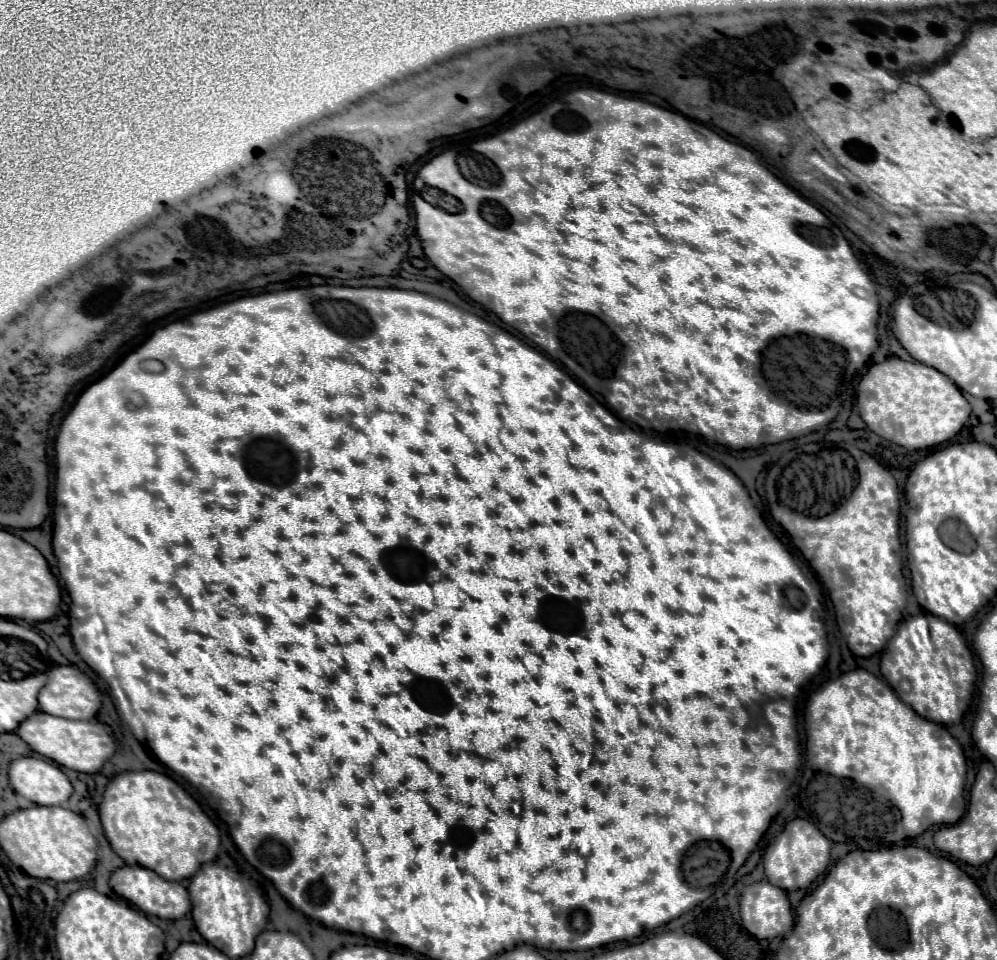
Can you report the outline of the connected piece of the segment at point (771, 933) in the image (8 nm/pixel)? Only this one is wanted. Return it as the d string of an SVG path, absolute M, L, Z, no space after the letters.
M764 881L744 887L740 897L742 925L756 939L782 937L794 927L792 907L784 889Z

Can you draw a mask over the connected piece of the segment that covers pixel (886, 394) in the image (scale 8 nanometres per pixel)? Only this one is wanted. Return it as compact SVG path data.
M888 357L868 369L858 383L856 405L870 431L906 449L924 449L944 443L952 439L970 417L970 405L954 381L934 367L916 361L908 363L898 357Z

